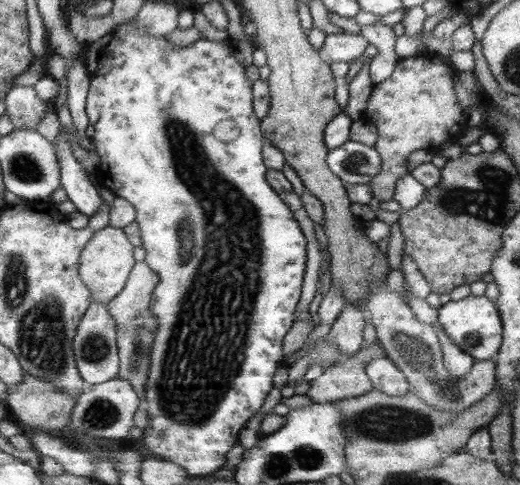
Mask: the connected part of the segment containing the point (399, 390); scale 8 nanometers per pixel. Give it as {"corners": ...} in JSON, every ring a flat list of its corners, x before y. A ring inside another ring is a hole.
{"corners":[[386,356,369,360,365,364,365,370,375,391,391,397,403,397,408,394,405,375]]}

